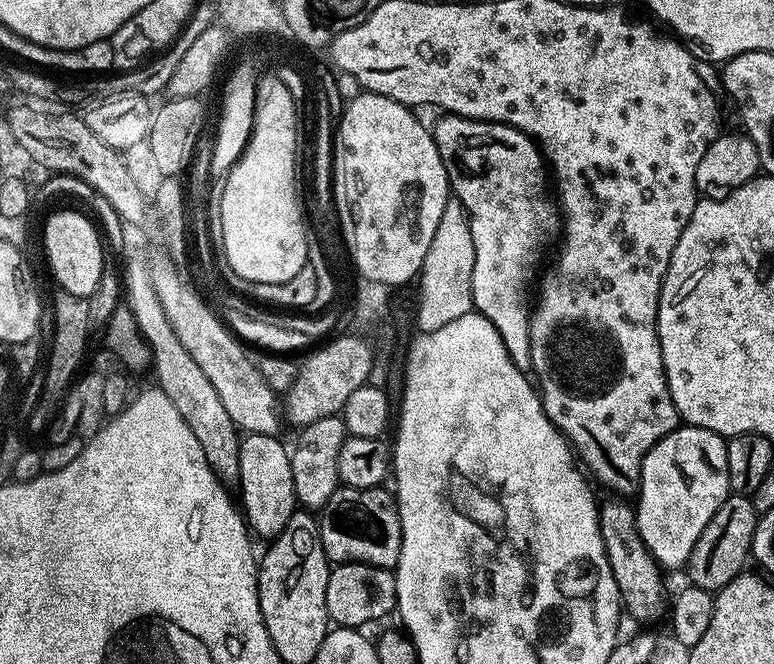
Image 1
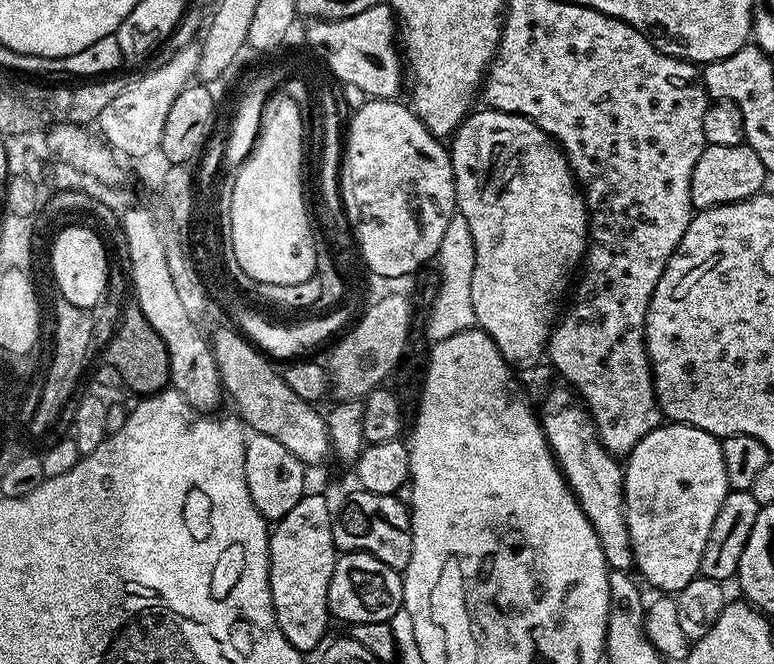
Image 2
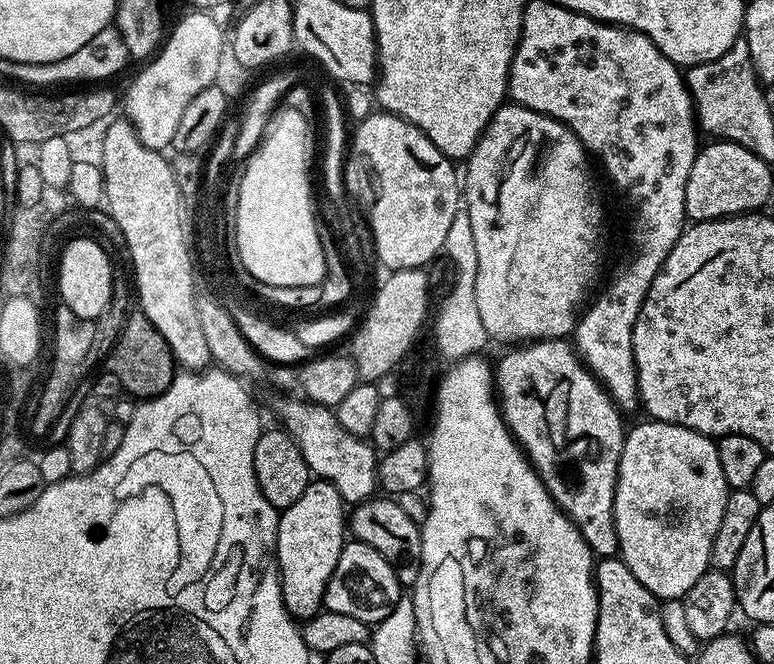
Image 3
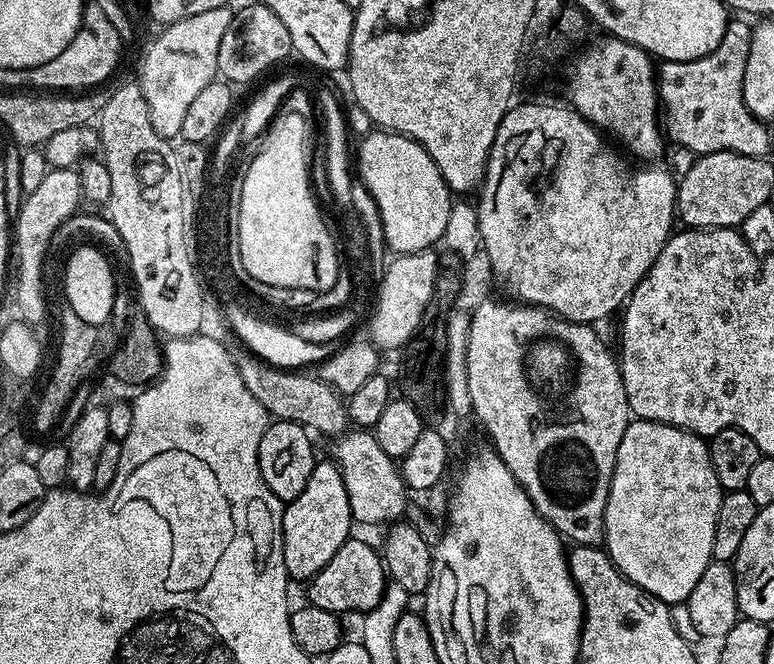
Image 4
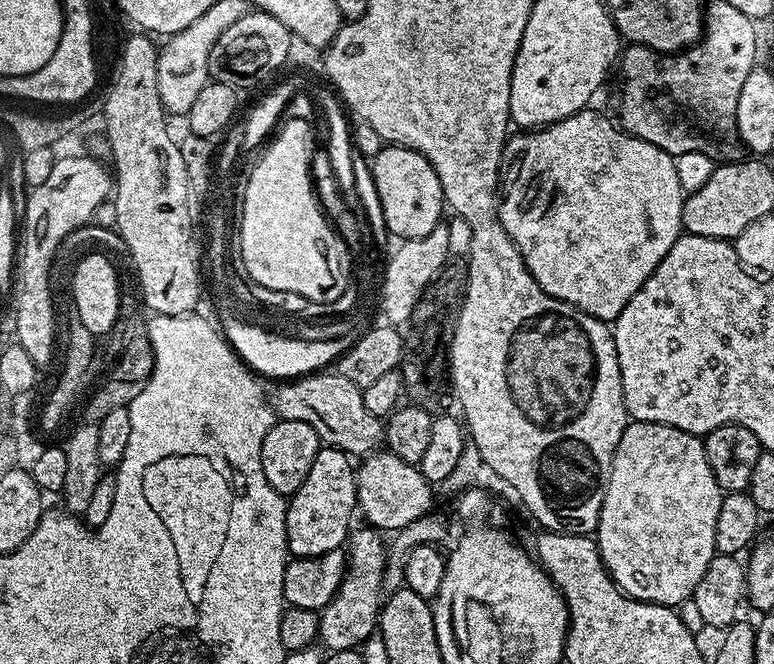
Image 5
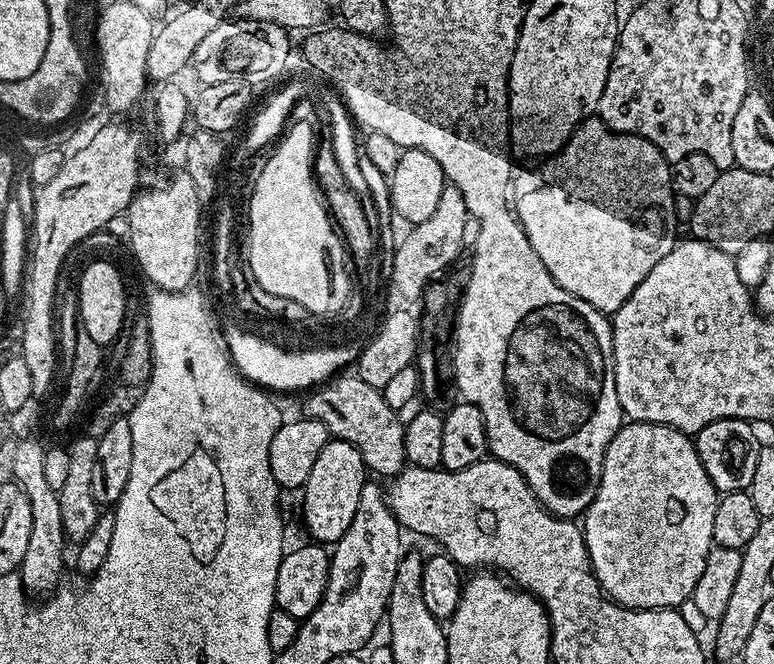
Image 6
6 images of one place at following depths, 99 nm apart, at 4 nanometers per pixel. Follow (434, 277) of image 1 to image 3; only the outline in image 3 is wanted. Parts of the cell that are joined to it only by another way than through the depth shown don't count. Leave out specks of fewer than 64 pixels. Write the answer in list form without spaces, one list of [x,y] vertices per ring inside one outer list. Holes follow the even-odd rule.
[[[461,210],[454,214],[454,222],[450,222],[450,231],[446,234],[443,255],[452,260],[456,268],[456,280],[447,293],[449,296],[441,302],[440,309],[436,312],[435,351],[441,357],[444,355],[448,362],[455,362],[465,356],[483,353],[484,343],[489,343],[490,340],[486,326],[482,326],[482,314],[478,314],[478,302],[474,298],[478,254],[474,247],[474,230],[470,227],[467,212]]]

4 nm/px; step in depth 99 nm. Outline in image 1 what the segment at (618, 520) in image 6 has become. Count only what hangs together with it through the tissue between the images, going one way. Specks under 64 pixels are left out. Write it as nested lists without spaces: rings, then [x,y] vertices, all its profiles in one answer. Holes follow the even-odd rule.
[[[677,426],[646,454],[640,467],[640,487],[634,511],[638,534],[646,550],[650,550],[650,554],[658,561],[661,569],[683,569],[687,565],[690,554],[694,550],[694,542],[698,542],[702,530],[706,530],[706,522],[714,518],[718,506],[722,506],[722,502],[730,494],[726,466],[727,449],[725,437],[710,431],[709,428]]]

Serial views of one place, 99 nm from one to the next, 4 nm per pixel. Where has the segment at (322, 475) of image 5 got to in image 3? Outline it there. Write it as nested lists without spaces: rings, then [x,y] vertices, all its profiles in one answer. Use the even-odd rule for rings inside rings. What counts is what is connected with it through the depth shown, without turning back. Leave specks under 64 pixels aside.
[[[316,478],[302,490],[302,498],[279,513],[276,531],[276,565],[280,567],[280,589],[286,610],[305,622],[321,611],[324,591],[338,554],[346,543],[346,505],[330,482]],[[345,511],[345,512],[344,512]],[[345,532],[345,536],[344,536]]]

